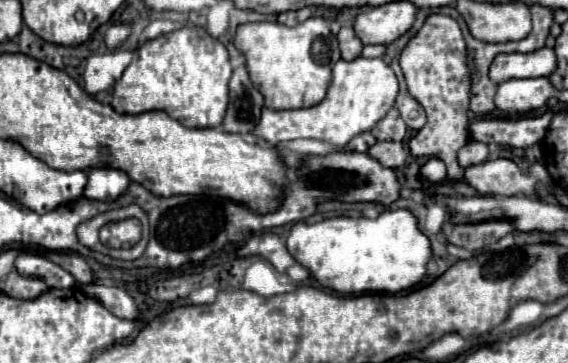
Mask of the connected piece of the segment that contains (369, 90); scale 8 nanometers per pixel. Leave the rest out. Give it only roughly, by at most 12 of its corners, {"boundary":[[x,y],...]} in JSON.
{"boundary":[[383,58],[339,60],[321,104],[263,108],[253,134],[273,146],[345,146],[395,106]]}

